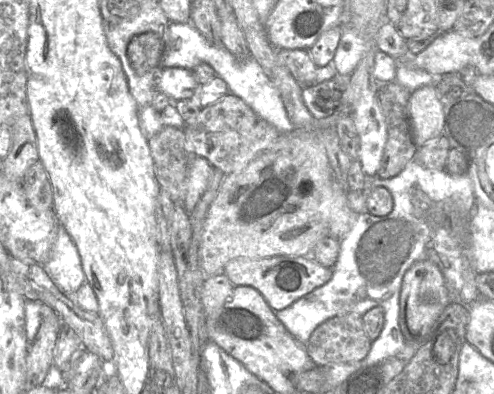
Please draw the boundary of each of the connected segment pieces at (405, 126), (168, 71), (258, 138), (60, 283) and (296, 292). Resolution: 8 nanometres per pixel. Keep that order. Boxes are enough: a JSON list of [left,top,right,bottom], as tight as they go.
[[377,81,416,178],[158,67,199,101],[182,92,281,175],[42,225,86,295],[222,256,333,312]]

